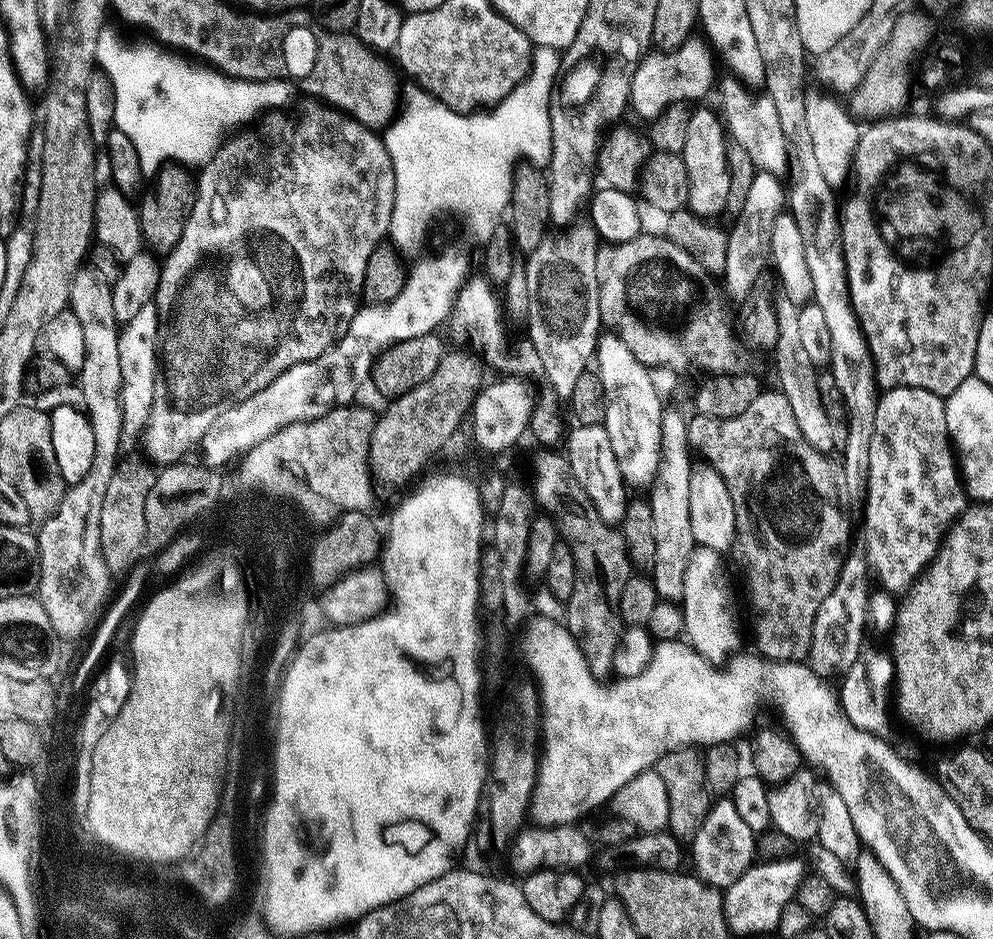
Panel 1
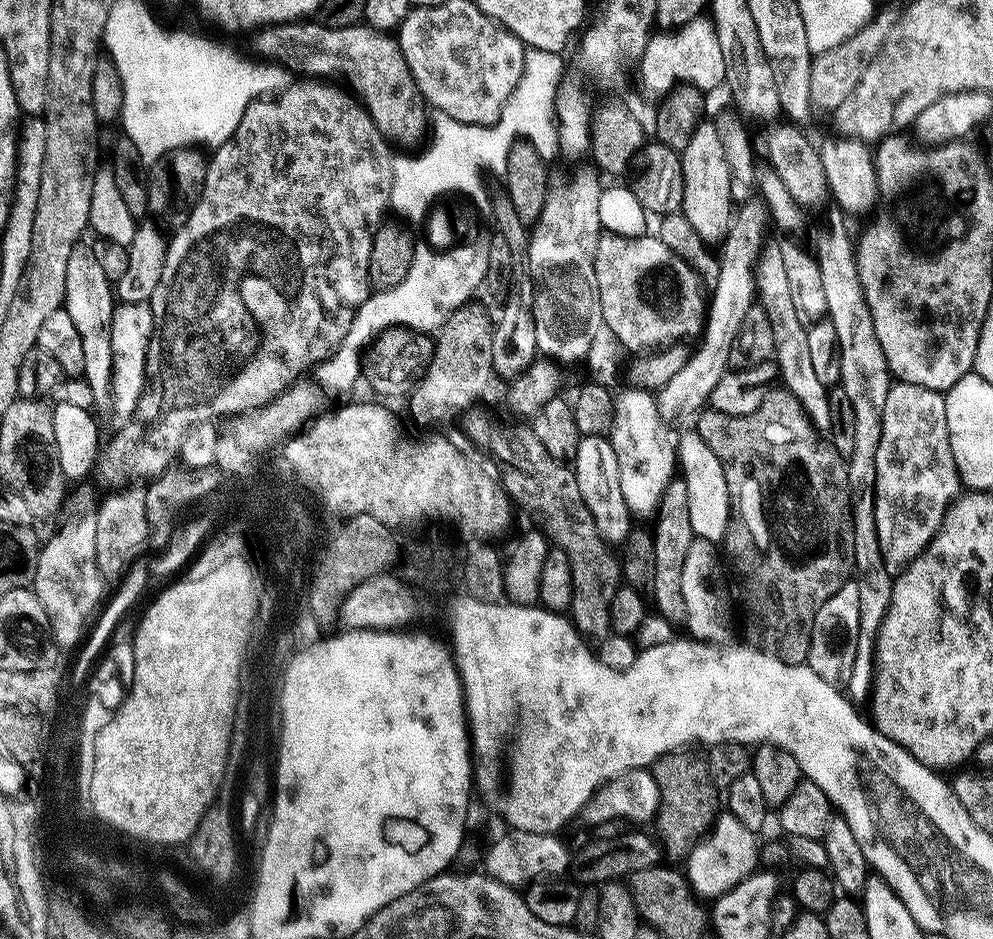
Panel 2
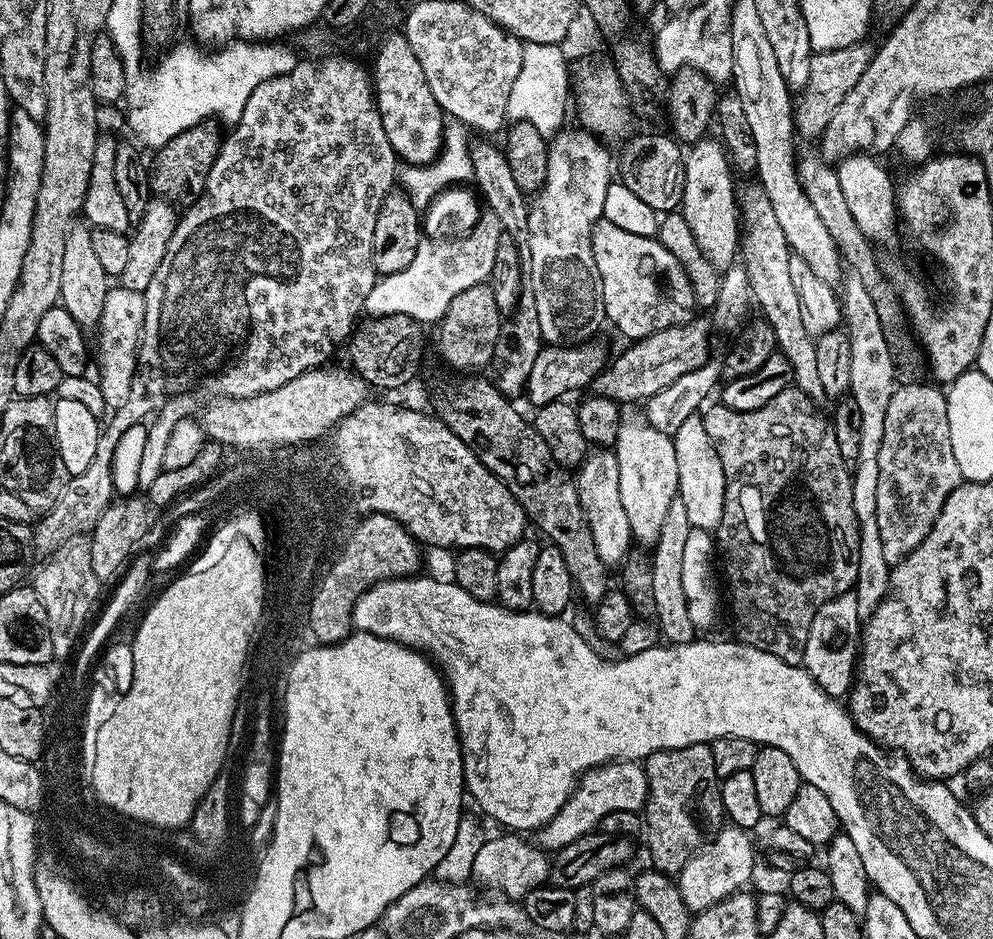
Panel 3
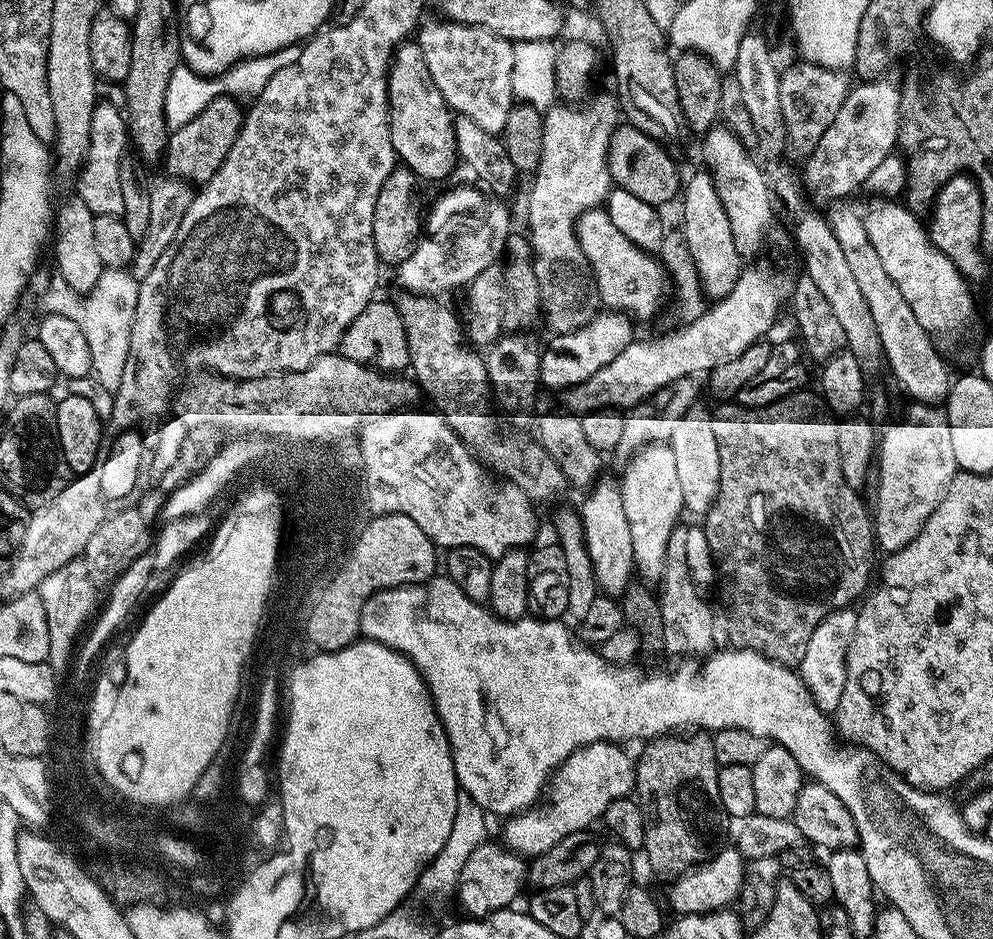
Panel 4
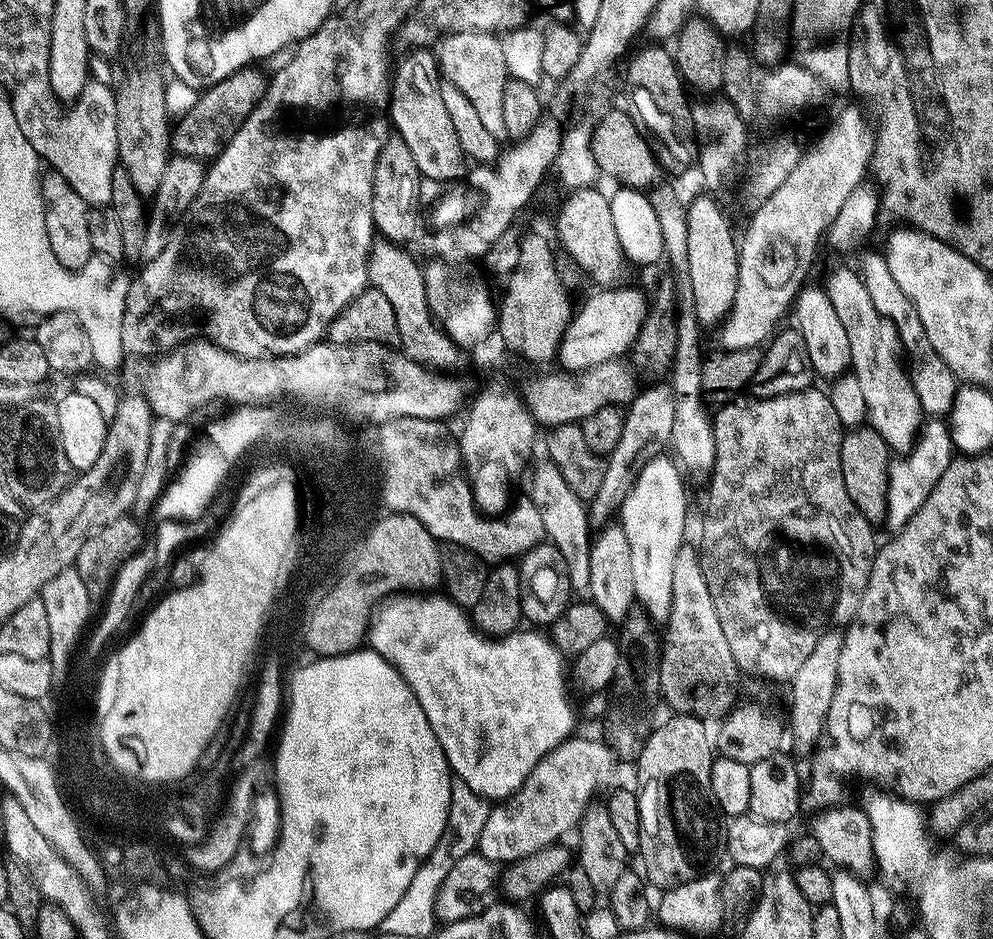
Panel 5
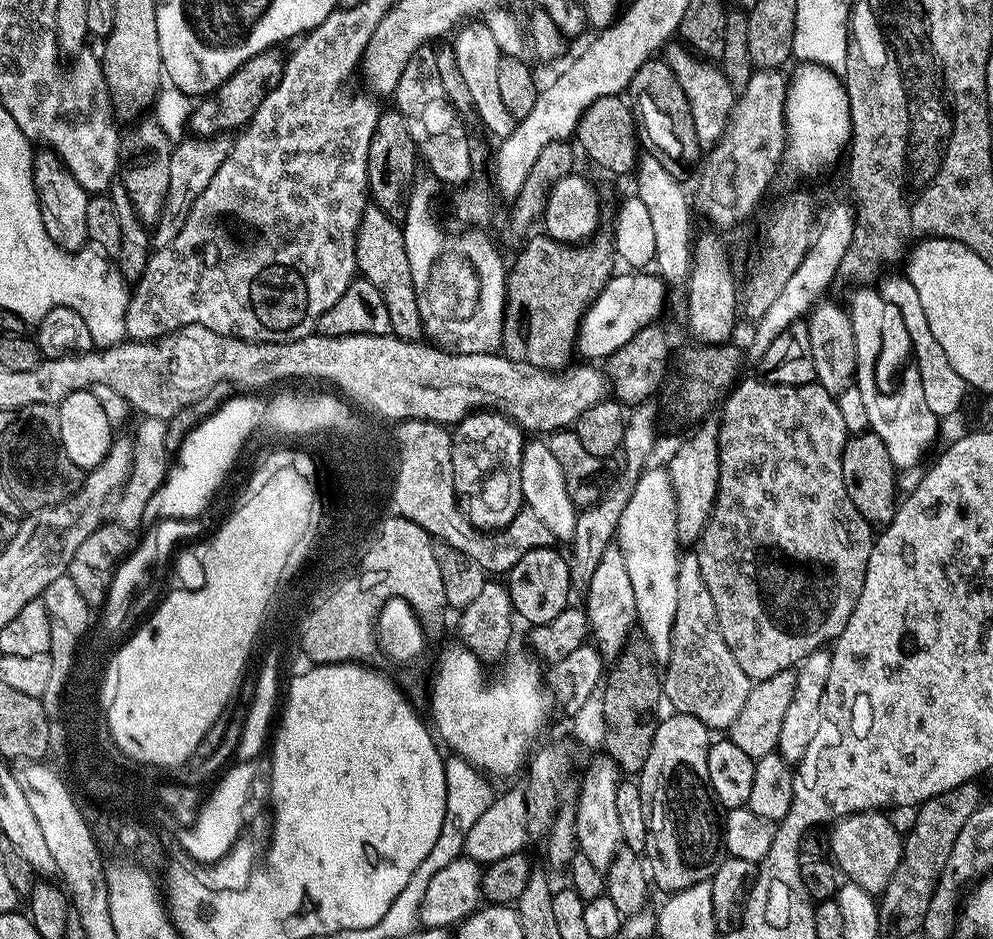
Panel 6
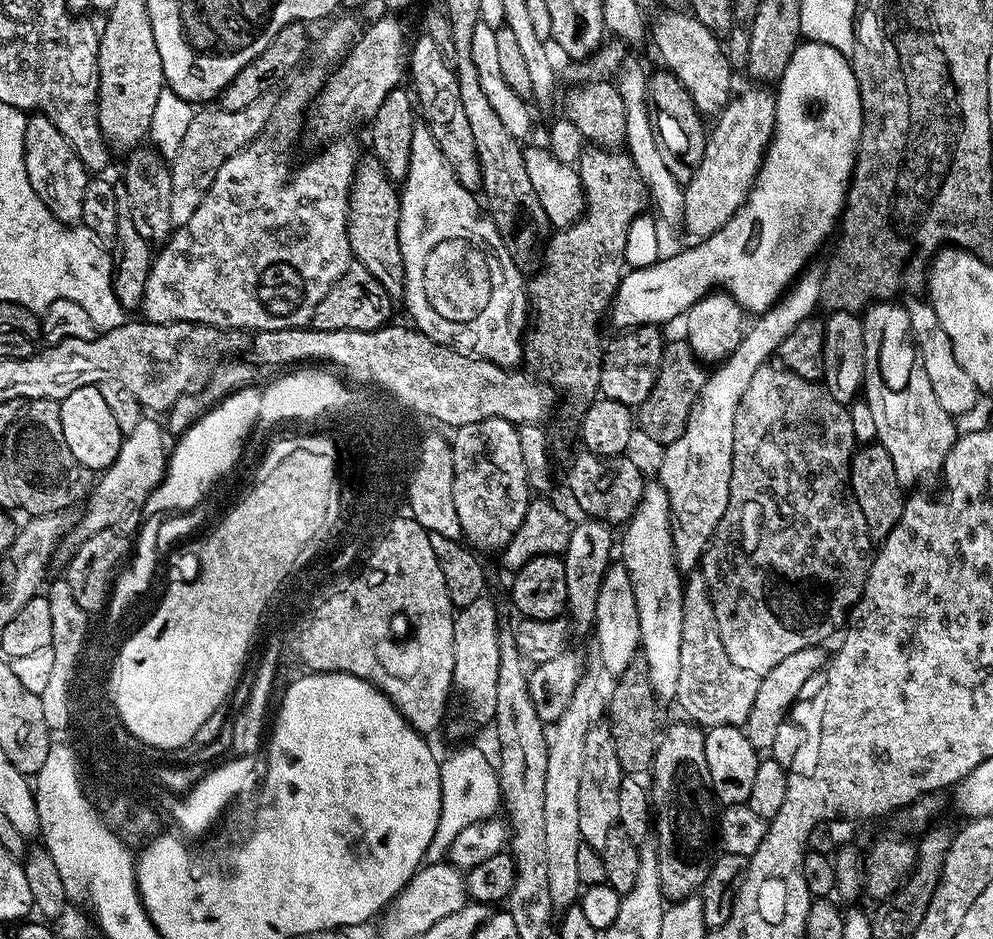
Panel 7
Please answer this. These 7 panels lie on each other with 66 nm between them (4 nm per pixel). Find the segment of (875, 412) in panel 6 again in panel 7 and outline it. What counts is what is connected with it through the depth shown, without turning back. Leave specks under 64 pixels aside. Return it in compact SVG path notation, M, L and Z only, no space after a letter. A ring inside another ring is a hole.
M879 301L869 305L863 319L863 360L864 386L863 397L870 406L875 420L877 443L881 444L893 459L894 472L905 488L918 484L924 486L936 481L943 475L946 455L957 438L955 419L944 410L936 399L930 377L918 351L911 330L909 314L903 305L893 301Z

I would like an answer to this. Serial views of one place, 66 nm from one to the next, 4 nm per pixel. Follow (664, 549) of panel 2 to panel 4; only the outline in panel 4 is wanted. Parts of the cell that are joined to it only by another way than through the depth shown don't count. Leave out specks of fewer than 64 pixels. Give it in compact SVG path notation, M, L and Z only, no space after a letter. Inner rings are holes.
M677 526L670 534L670 542L666 546L664 572L658 581L658 597L661 608L662 644L672 656L680 658L703 657L713 651L712 645L712 612L704 608L704 600L700 597L701 589L693 584L686 566L686 527Z

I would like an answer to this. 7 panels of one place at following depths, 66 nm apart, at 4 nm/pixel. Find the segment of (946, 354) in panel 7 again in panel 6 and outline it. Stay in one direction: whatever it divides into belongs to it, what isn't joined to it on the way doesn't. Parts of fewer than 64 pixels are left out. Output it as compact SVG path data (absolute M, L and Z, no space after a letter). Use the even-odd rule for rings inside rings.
M892 276L884 281L882 286L880 285L879 294L885 301L896 306L904 318L904 324L912 344L912 358L921 376L922 389L924 389L928 407L939 418L956 413L968 394L968 387L965 380L947 361L942 346L938 345L937 339L930 333L929 322L926 321L922 302L919 301L918 292L914 289L913 284L905 277Z

